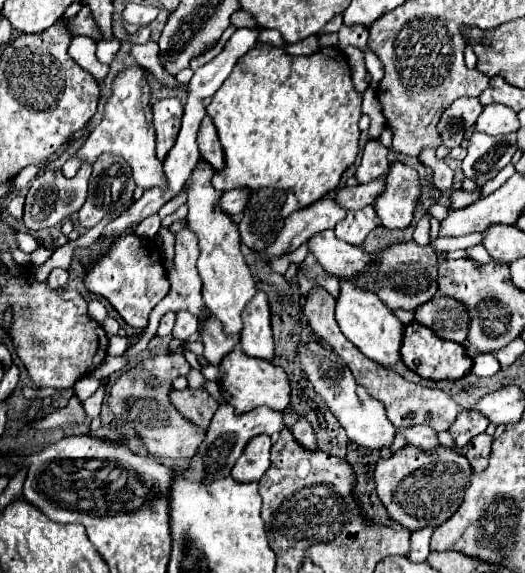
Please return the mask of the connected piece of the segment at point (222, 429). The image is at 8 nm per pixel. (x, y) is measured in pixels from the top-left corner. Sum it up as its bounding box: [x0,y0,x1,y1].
[185,404,285,480]

